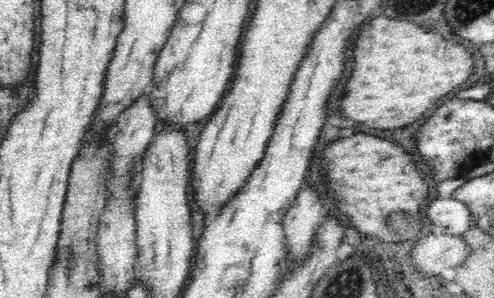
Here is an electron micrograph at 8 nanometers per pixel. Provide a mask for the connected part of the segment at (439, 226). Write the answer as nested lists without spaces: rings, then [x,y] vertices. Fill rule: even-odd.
[[[452,197],[435,198],[424,212],[434,223],[436,230],[454,236],[463,236],[473,224],[468,204]]]

